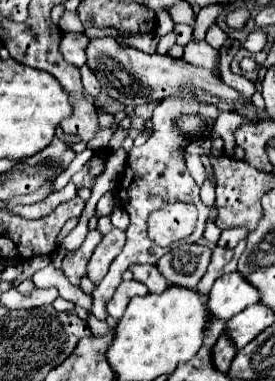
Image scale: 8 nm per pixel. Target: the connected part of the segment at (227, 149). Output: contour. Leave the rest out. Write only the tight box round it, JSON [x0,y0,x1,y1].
[213,112,247,156]

